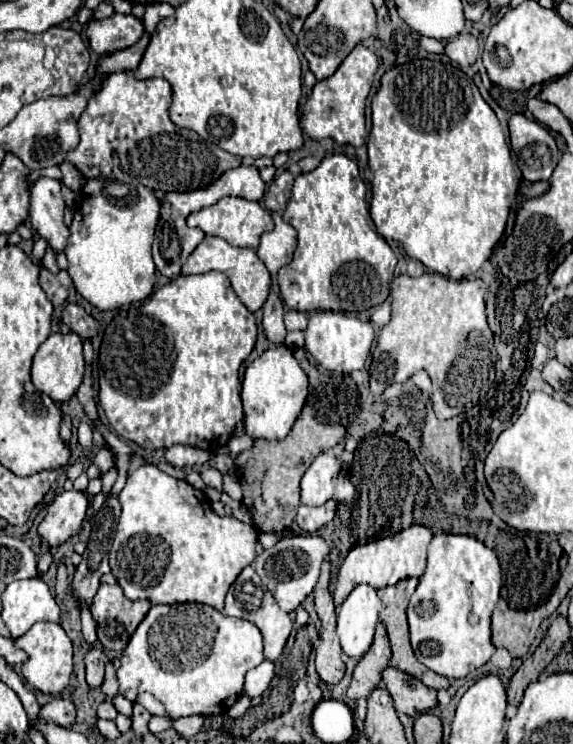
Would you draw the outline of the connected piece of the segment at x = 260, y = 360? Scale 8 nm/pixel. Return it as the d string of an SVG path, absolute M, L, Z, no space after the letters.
M275 347L259 355L247 369L241 387L241 401L245 411L245 435L251 439L281 441L291 431L309 393L305 371L287 347Z

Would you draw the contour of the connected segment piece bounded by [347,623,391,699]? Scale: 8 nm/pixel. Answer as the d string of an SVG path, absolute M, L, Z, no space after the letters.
M377 623L373 645L355 665L353 679L347 689L347 697L349 699L369 697L371 691L381 683L381 671L389 665L389 659L391 659L391 647L389 647L385 625Z

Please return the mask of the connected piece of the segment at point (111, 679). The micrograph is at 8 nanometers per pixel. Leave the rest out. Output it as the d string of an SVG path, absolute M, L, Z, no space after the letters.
M113 663L107 665L107 671L105 671L105 681L101 685L101 691L105 697L113 699L115 695L119 695L119 683L117 683L117 671L113 667Z

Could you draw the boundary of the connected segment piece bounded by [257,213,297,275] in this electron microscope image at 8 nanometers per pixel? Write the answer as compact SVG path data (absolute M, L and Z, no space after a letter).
M273 213L275 227L271 233L261 237L261 245L257 249L259 259L267 265L267 269L275 275L283 265L287 265L295 251L295 229L283 221L279 213Z

